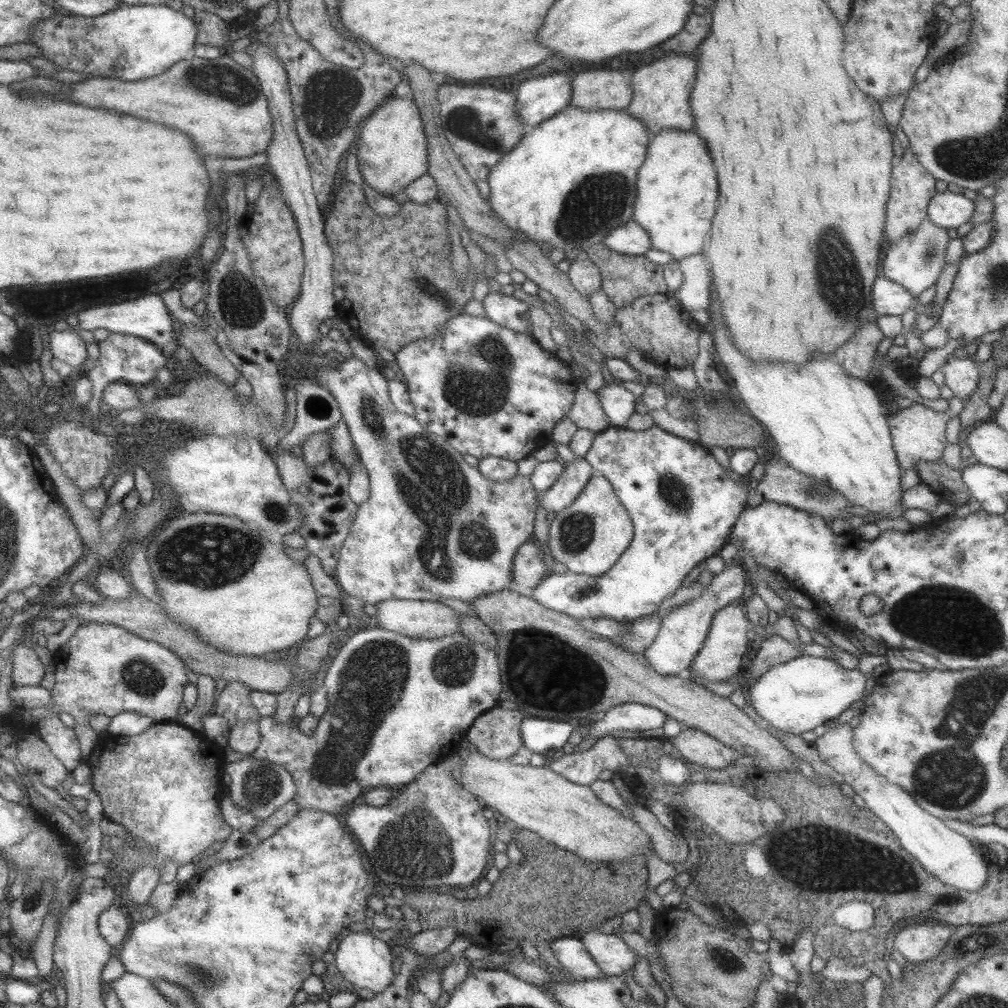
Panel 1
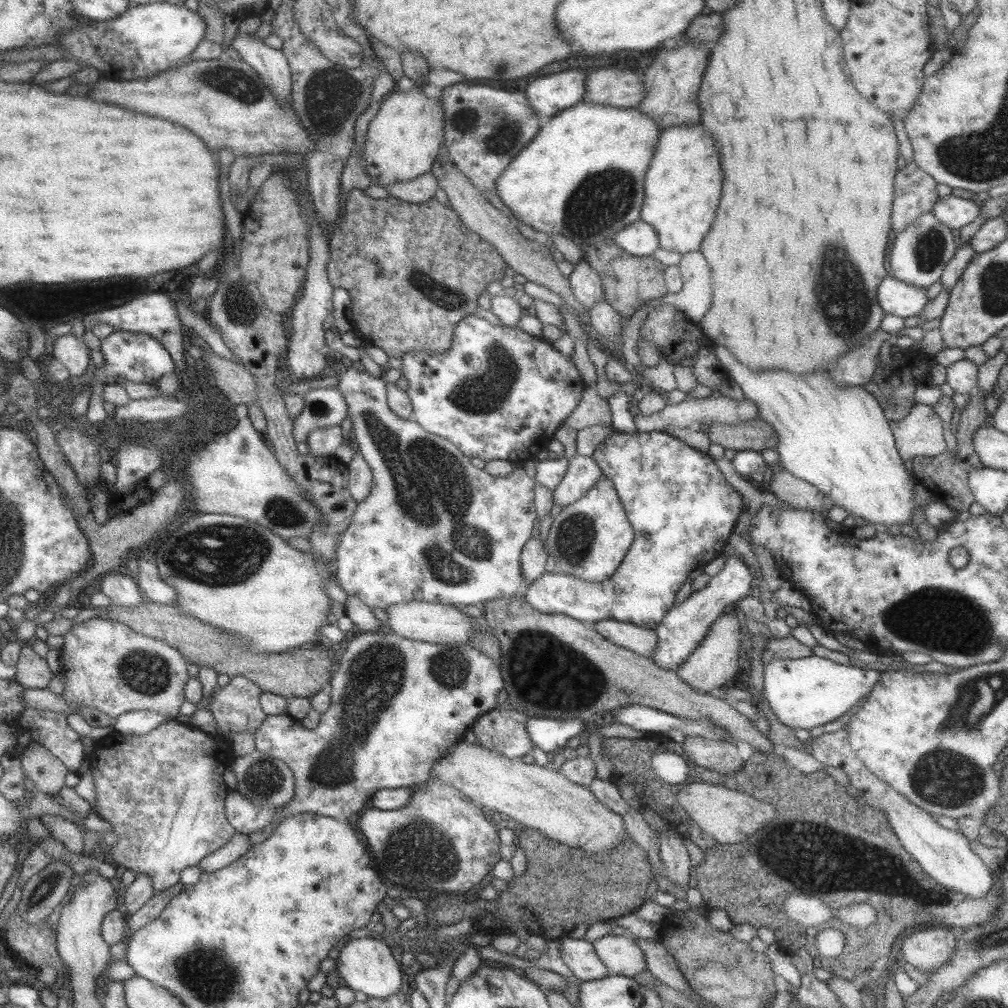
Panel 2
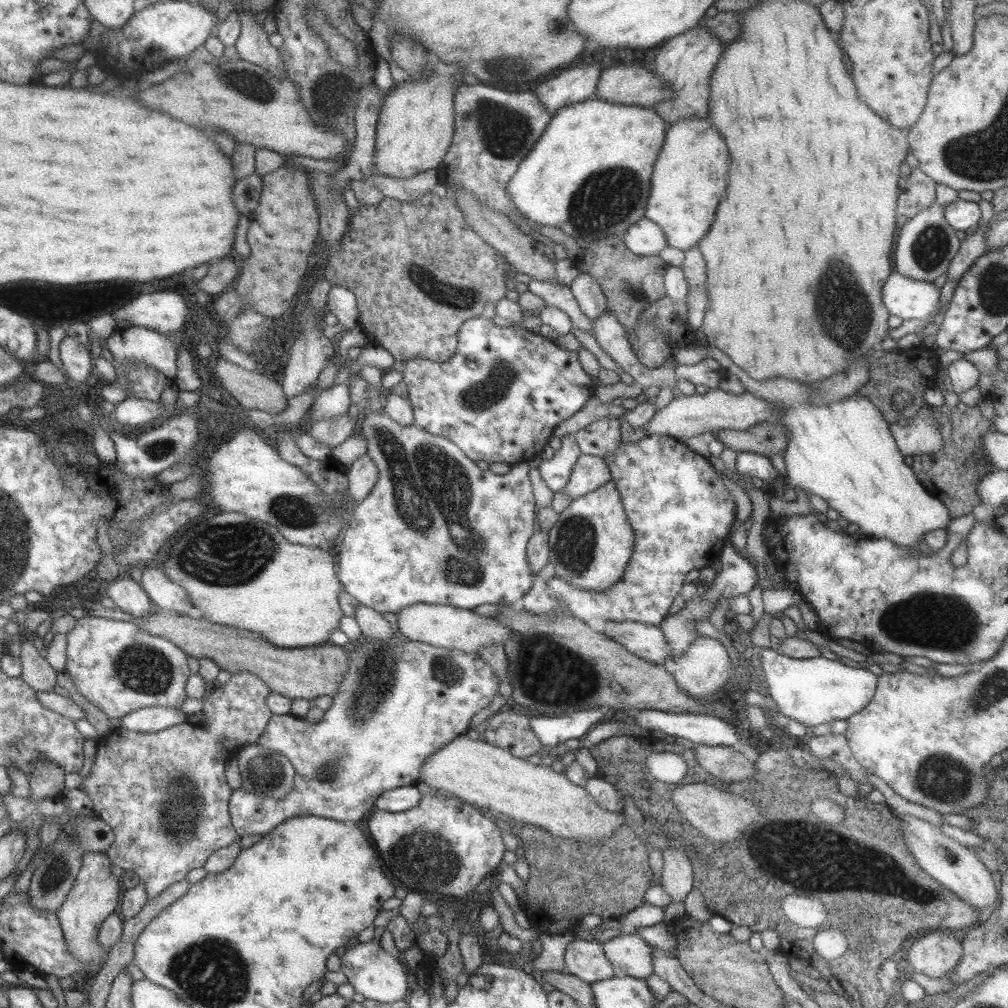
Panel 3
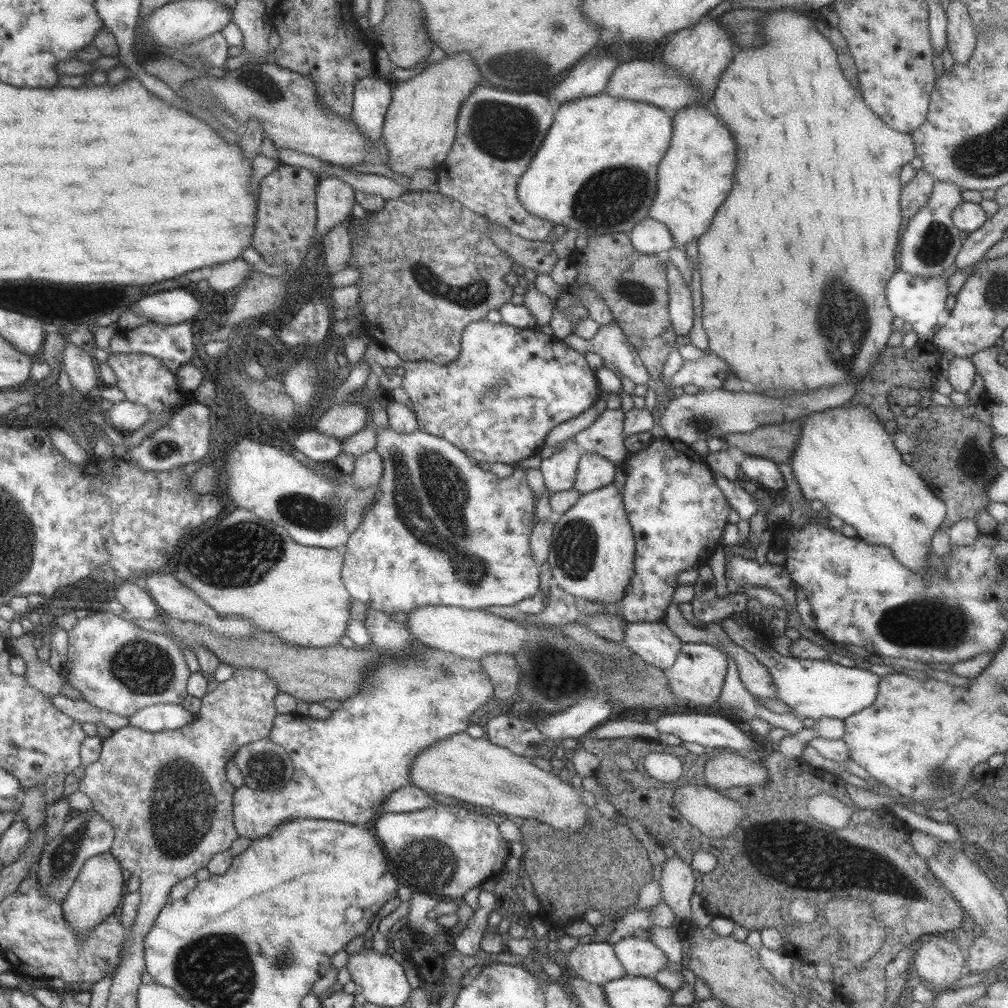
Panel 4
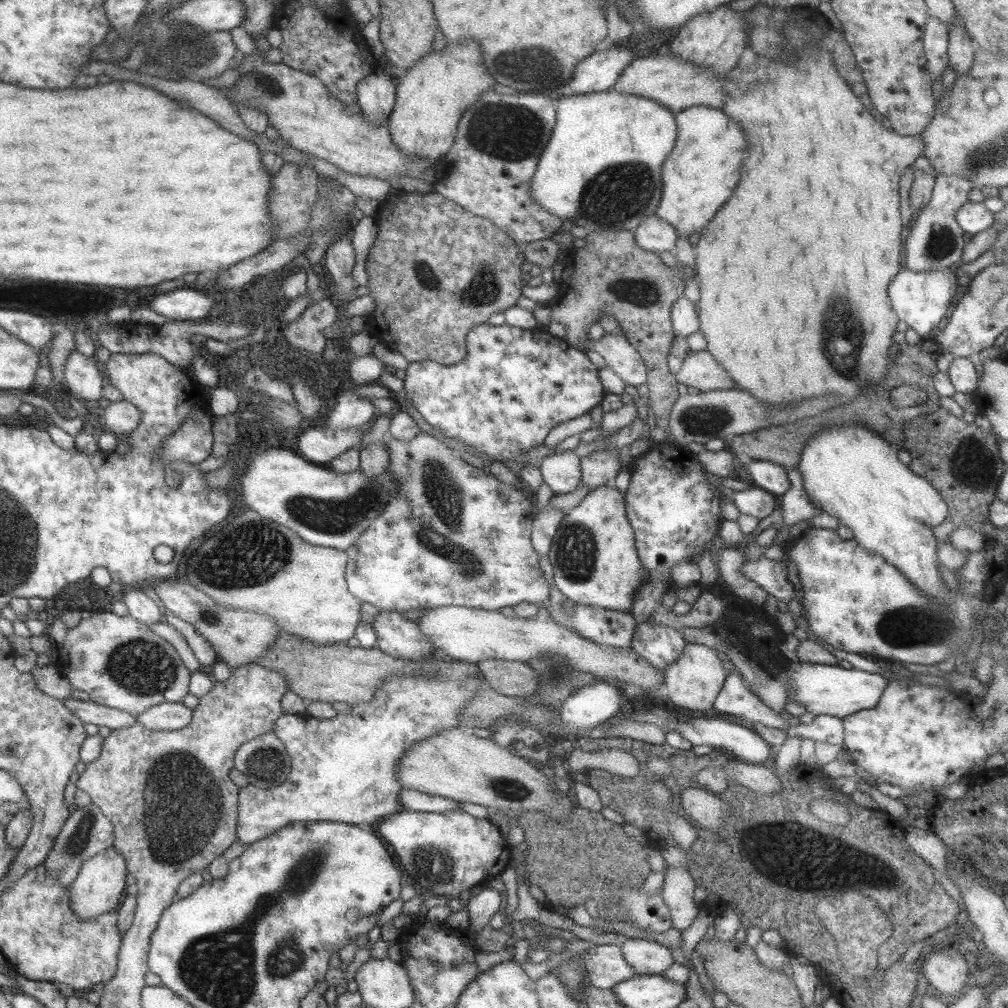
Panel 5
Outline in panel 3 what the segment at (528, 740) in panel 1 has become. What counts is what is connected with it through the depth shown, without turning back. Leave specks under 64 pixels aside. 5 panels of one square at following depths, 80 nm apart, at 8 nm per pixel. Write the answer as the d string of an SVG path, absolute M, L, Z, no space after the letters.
M579 710L573 712L573 716L537 716L529 720L529 728L537 737L537 740L549 751L558 744L563 744L569 739L579 739L601 718L601 712L597 710Z

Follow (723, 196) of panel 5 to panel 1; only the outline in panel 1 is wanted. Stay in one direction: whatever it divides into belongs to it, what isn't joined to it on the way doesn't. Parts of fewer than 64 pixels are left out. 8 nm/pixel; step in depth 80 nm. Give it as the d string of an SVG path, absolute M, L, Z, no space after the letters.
M669 129L651 136L645 158L635 176L637 200L633 204L632 221L645 229L650 248L661 250L679 261L686 256L702 253L709 240L713 202L717 200L717 182L707 147L694 130Z

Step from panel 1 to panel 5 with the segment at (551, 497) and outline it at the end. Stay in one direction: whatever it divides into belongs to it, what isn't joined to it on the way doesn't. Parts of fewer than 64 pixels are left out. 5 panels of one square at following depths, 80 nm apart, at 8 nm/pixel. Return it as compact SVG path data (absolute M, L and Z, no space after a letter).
M597 450L580 458L580 485L593 490L598 486L613 482L621 466L616 452Z

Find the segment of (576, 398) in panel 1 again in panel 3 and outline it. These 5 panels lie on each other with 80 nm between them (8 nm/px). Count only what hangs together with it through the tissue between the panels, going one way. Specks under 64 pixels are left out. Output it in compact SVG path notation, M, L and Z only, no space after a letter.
M591 395L589 400L583 404L573 416L561 422L551 433L551 437L561 438L565 434L577 433L581 428L600 419L617 419L625 414L626 409L611 403L603 403Z

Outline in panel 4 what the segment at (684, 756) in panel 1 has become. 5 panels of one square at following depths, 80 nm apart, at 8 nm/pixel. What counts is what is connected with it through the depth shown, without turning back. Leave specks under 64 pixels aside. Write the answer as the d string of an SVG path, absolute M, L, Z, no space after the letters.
M707 749L705 753L709 760L705 762L703 768L705 770L703 784L713 789L767 784L767 769L760 761L729 749Z

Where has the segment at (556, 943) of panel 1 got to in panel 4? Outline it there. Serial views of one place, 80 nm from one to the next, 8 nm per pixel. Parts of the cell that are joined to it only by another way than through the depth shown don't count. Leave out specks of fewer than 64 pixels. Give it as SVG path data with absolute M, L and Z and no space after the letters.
M606 941L587 944L577 943L567 954L562 956L560 962L567 973L577 975L579 978L599 986L625 975L621 963L613 954L612 945Z

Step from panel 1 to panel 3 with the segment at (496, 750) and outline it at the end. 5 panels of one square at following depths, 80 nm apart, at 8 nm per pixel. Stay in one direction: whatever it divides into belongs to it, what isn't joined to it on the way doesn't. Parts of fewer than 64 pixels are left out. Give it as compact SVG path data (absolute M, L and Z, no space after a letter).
M496 712L485 722L481 739L502 748L513 757L525 759L541 750L541 743L527 726L527 718L511 712Z

